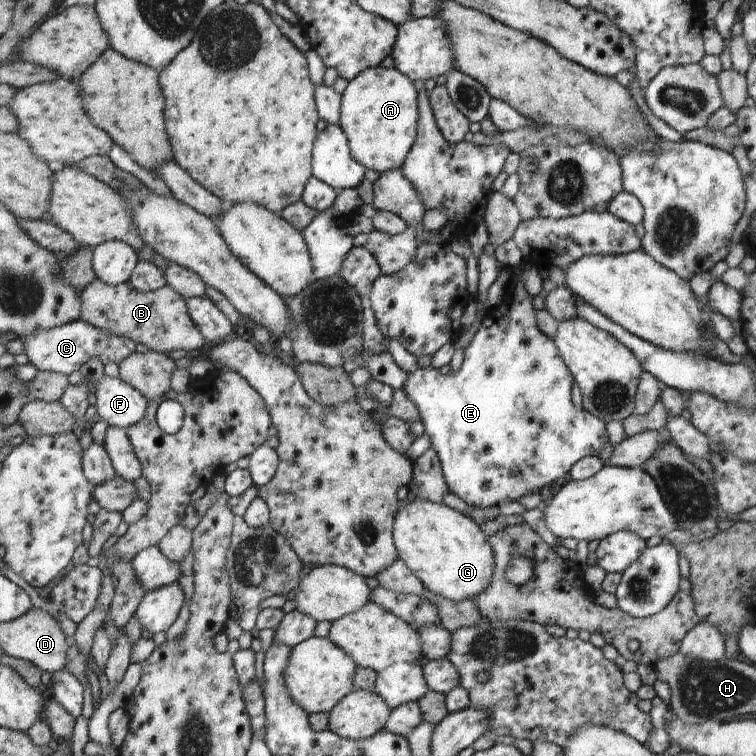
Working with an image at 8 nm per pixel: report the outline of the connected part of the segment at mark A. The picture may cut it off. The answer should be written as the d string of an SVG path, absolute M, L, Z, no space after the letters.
M396 68L364 69L348 81L341 94L340 127L349 139L353 159L378 172L396 171L404 164L417 137L419 121L417 83Z

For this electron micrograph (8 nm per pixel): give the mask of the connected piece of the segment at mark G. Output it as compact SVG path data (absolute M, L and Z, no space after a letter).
M409 498L410 503L402 505L397 522L394 523L394 540L402 560L424 582L425 588L451 601L475 600L490 588L496 572L496 552L489 540L484 538L478 524L462 513L444 506L444 503Z

